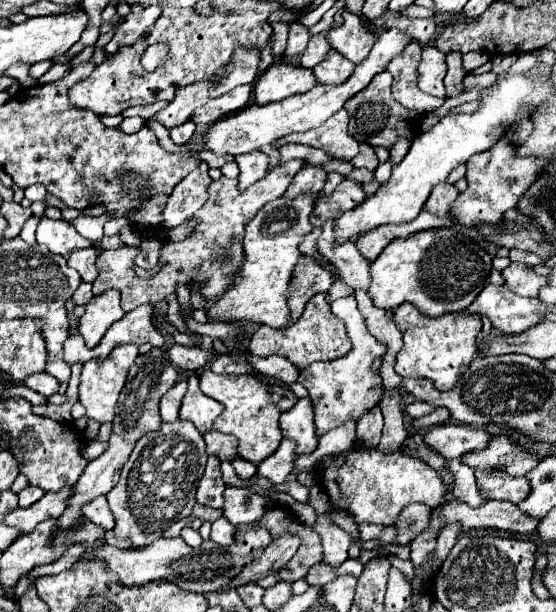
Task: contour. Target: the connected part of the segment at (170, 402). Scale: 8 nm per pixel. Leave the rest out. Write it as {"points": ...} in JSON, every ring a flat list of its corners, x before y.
{"points":[[180,379,162,399,160,399,160,415,162,421,176,421,180,411,180,401,186,393,186,379]]}

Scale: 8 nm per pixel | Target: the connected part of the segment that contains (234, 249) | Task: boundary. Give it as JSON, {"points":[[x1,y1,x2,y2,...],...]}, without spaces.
{"points":[[292,159,292,161,280,163,274,169,270,169,266,173,266,177,262,177,260,181,256,181,252,187,248,187,244,191,238,189,236,179,220,177,218,181,212,181,210,187,208,187,208,201,192,217,192,219,196,219,194,231,182,241,166,239,162,243,160,261,164,265,158,273,154,273,148,279,140,279,136,275,134,259,140,253,140,247,122,245,122,247,116,247,116,249,106,249,106,251,100,253,100,257,96,261,96,267,98,267,100,275,92,283,94,285,94,289,92,289,94,295,100,295,102,291,108,291,108,289,118,289,122,293,122,309,126,313,136,309,138,305,144,305,144,303,166,301,168,295,176,293,176,287,180,283,188,285,188,287,192,283,196,287,196,293,202,295,208,301,218,299,220,295,224,295,224,291,228,291,234,285,234,281,240,273,240,267,244,263,244,245,242,245,242,241,244,241,246,223,252,221,254,215,268,201,278,199,278,197,284,195,290,181,304,167,304,163,306,161,302,161,302,159]]}

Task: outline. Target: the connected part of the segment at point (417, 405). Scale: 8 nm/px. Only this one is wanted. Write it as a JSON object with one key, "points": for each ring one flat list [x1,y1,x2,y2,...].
{"points":[[414,401,410,405,406,405,406,411,410,417,422,417,422,415,428,415,432,413,436,407,430,405,430,403,422,403,422,401]]}

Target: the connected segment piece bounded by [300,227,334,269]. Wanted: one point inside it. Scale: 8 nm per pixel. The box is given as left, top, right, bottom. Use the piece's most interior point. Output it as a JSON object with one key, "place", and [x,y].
{"place":[308,246]}

